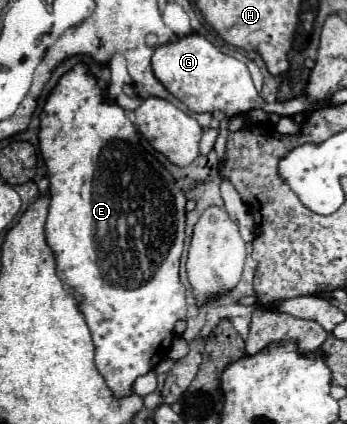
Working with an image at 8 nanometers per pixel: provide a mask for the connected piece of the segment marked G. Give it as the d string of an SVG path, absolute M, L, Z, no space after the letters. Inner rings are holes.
M188 34L178 38L176 42L162 44L154 50L152 56L154 76L164 84L164 88L178 98L190 112L214 112L224 110L226 118L220 122L220 136L214 144L220 160L224 160L226 152L226 136L228 136L228 120L238 112L248 112L252 108L266 108L266 102L258 96L250 72L244 62L222 54L212 42L208 42L200 34ZM206 82L206 84L204 84ZM230 96L230 98L222 98Z

